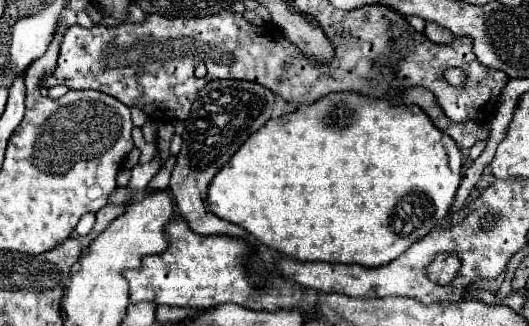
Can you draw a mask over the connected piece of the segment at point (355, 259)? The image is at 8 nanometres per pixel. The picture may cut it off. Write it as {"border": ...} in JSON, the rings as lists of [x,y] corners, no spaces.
{"border":[[[330,93],[314,101],[312,105],[298,107],[296,111],[278,119],[270,119],[270,123],[266,123],[266,127],[262,127],[258,135],[250,135],[250,139],[246,139],[246,143],[234,153],[234,159],[230,159],[230,163],[226,163],[226,167],[222,167],[218,175],[212,179],[208,191],[208,207],[210,211],[214,211],[214,215],[240,225],[260,243],[290,259],[380,267],[394,261],[412,243],[426,237],[434,227],[440,225],[440,221],[448,215],[452,207],[460,179],[462,179],[462,153],[458,145],[446,133],[436,129],[422,109],[414,105],[392,105],[386,99],[372,99],[360,93]]]}

